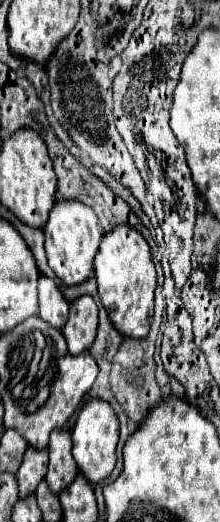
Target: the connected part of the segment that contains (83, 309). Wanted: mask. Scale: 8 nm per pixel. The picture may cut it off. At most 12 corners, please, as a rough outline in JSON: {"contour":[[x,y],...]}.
{"contour":[[71,302],[63,334],[71,354],[93,346],[97,304]]}

